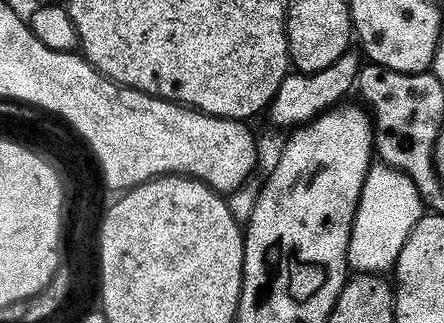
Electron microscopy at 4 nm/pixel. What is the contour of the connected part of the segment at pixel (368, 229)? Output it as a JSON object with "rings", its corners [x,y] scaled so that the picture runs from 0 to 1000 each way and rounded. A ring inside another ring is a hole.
{"rings":[[[849,505],[831,520],[815,576],[784,752],[784,811],[804,845],[865,848],[890,820],[896,786],[950,666],[950,622],[932,563],[910,533]]]}

